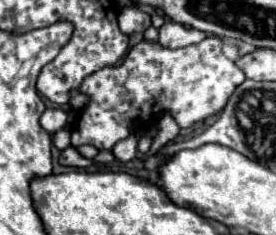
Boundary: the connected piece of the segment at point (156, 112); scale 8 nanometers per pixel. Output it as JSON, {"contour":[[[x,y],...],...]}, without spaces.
{"contour":[[[207,37],[197,45],[175,51],[159,43],[141,41],[127,53],[121,65],[101,69],[83,81],[81,91],[87,93],[91,101],[71,129],[71,145],[113,149],[117,141],[129,135],[129,123],[151,125],[169,111],[179,127],[189,127],[221,111],[233,91],[245,81],[243,71],[223,55],[221,47],[219,37]]]}

